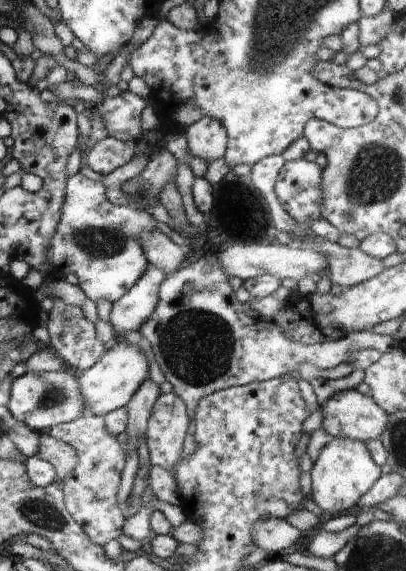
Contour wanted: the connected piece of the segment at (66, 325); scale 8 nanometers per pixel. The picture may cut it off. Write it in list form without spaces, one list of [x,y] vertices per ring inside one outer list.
[[[60,298],[53,300],[54,308],[49,312],[49,320],[46,324],[48,338],[51,339],[49,349],[64,364],[69,365],[72,371],[76,373],[86,371],[106,354],[109,345],[97,339],[95,324],[84,316],[80,307],[68,305]]]

